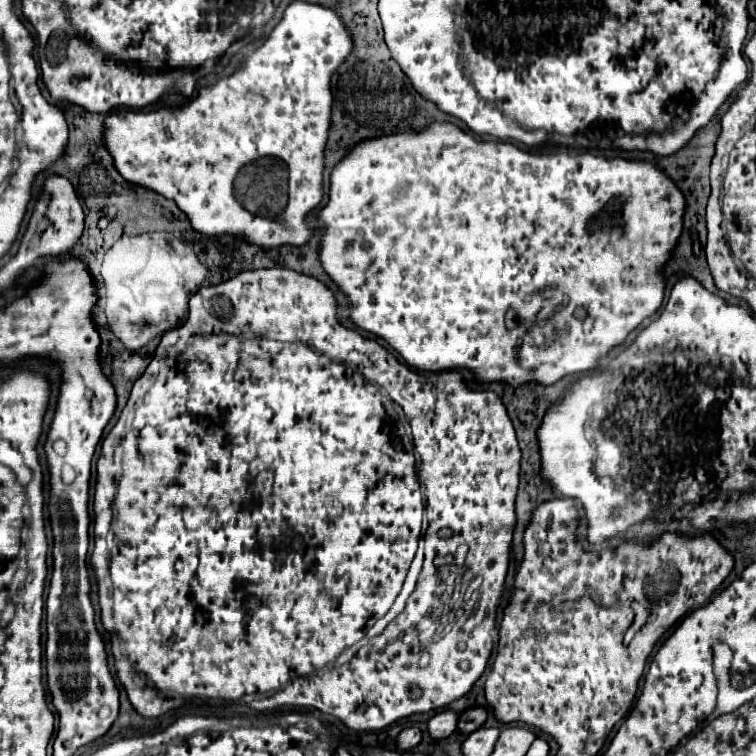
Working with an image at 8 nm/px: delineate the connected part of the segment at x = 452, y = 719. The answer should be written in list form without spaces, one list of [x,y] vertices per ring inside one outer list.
[[[442,711],[438,715],[434,715],[428,721],[428,733],[432,739],[444,739],[448,737],[454,729],[456,729],[456,721],[458,721],[458,713],[454,711]]]

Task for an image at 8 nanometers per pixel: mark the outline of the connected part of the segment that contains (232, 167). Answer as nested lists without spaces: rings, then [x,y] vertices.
[[[292,1],[288,9],[284,11],[282,21],[274,27],[270,33],[268,41],[257,48],[246,61],[246,67],[232,77],[220,79],[216,85],[206,87],[198,93],[196,99],[192,99],[188,105],[182,109],[158,109],[158,111],[118,111],[110,115],[104,125],[104,143],[108,151],[114,157],[114,165],[124,175],[126,181],[150,187],[156,193],[164,195],[166,199],[176,201],[176,205],[188,215],[192,227],[204,235],[236,235],[244,237],[250,243],[262,245],[262,249],[277,248],[286,243],[290,245],[304,245],[312,233],[312,227],[304,221],[316,205],[322,201],[322,169],[324,169],[324,147],[326,147],[326,137],[328,137],[328,127],[330,127],[330,105],[332,105],[332,95],[330,95],[330,75],[332,71],[348,57],[352,51],[352,39],[340,21],[340,17],[332,9],[324,9],[318,5],[310,5],[304,1]]]

